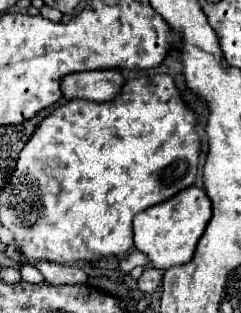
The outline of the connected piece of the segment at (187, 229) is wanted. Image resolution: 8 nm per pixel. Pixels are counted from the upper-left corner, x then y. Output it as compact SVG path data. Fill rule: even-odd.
M191 185L189 189L179 191L171 199L141 211L133 219L135 249L139 249L143 255L147 255L149 265L157 267L157 269L169 269L169 267L187 263L193 257L195 245L197 245L199 237L203 235L209 219L211 219L211 201L209 201L207 193L203 189Z

